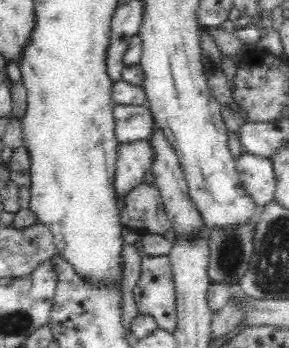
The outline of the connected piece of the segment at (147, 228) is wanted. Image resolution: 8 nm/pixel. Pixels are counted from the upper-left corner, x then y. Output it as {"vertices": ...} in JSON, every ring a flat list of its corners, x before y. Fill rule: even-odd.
{"vertices":[[140,182,123,199,125,206,120,218,123,226,142,234,171,235,172,224,154,183]]}

